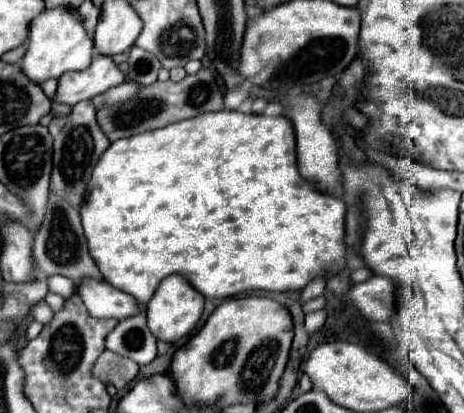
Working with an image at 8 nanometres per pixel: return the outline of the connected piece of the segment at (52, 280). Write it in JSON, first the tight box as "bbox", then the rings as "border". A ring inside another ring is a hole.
{"bbox":[49,275,75,299],"border":[[[56,275],[49,278],[49,290],[60,294],[65,299],[70,298],[75,292],[75,285],[72,280]]]}

